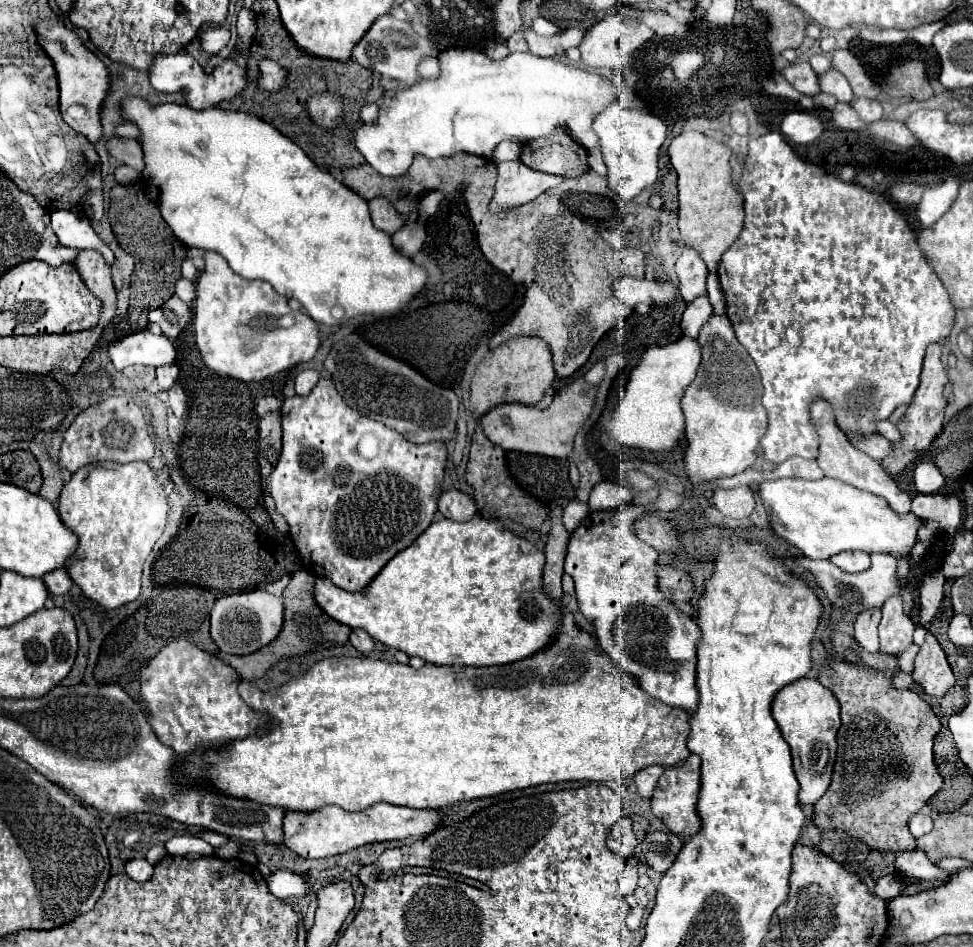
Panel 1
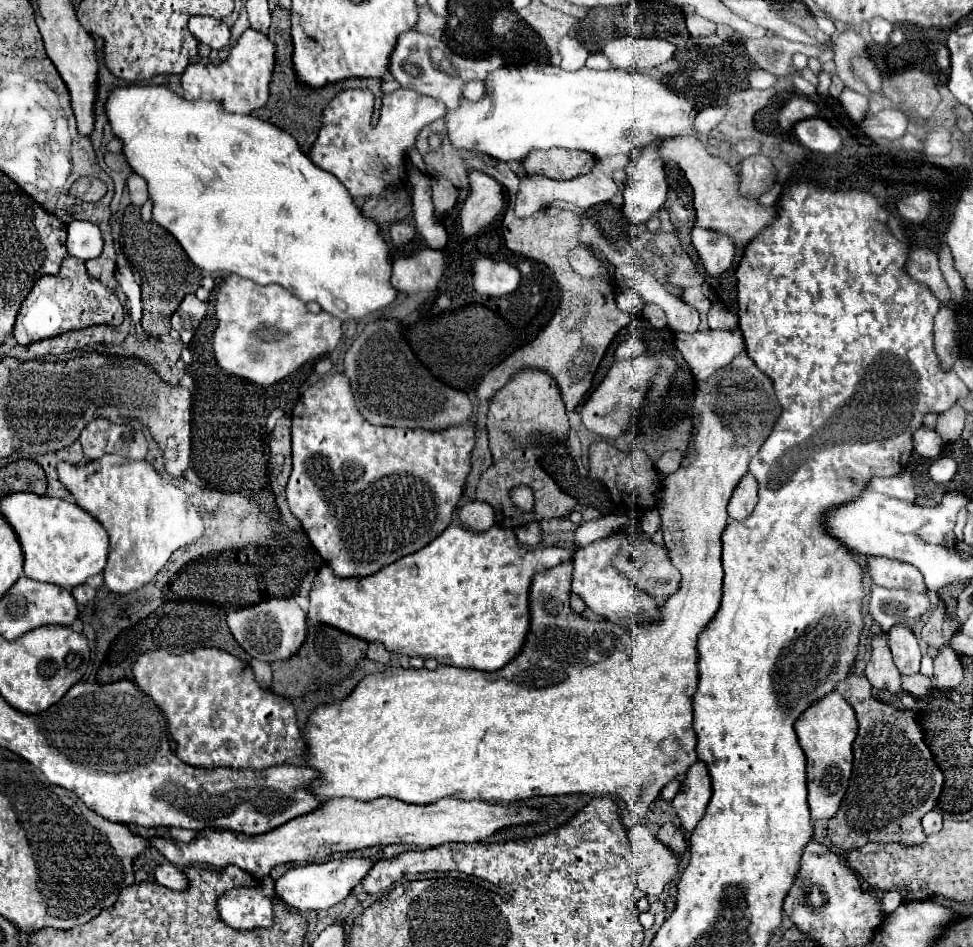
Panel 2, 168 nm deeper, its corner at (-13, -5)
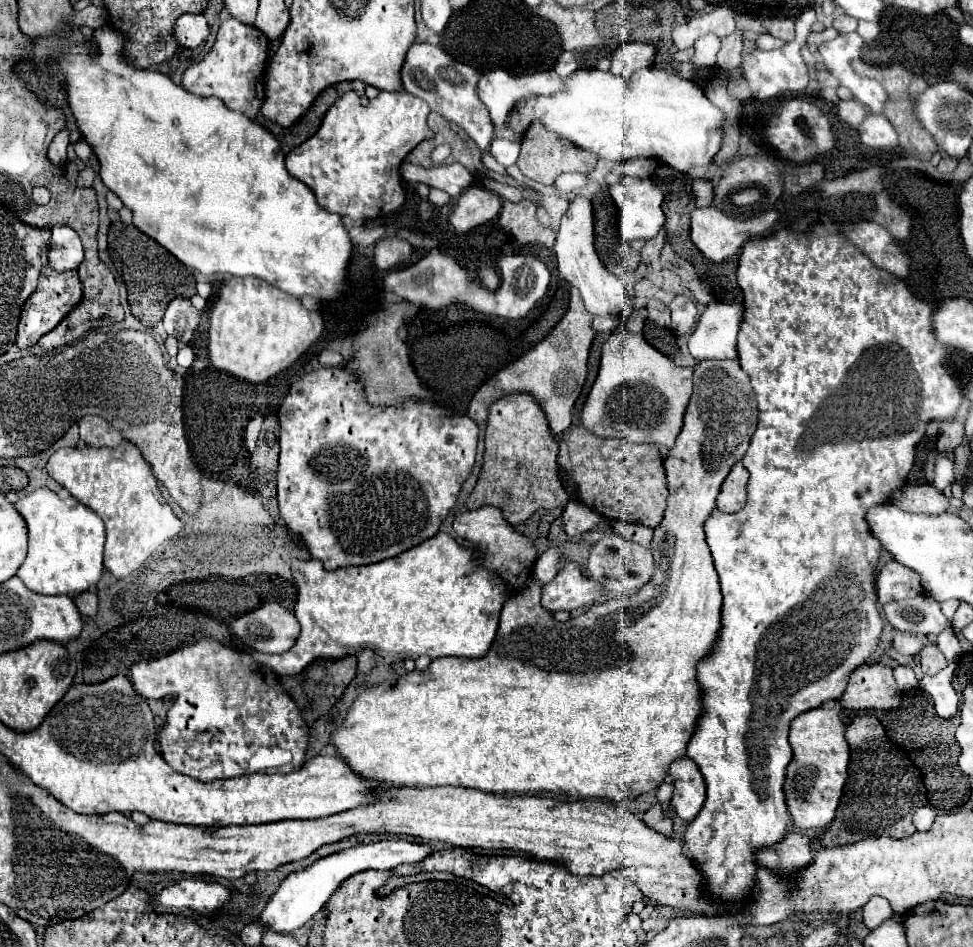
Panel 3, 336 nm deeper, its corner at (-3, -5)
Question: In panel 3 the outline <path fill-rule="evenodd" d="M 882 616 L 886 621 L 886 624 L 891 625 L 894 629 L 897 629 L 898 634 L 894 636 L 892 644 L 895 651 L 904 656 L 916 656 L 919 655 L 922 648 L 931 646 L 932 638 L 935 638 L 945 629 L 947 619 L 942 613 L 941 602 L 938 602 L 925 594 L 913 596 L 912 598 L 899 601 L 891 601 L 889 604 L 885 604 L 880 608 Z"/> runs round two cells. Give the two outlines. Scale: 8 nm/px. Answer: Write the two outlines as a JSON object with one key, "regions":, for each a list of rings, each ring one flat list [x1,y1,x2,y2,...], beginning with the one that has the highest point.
{"regions":[[[925,594,899,601,891,601,880,608,886,624,891,625,899,632,921,633,932,639,945,629,947,619,942,613,941,602,938,602]],[[899,632,892,641,895,651,904,656,919,655,922,648,931,646,932,639,921,633]]]}

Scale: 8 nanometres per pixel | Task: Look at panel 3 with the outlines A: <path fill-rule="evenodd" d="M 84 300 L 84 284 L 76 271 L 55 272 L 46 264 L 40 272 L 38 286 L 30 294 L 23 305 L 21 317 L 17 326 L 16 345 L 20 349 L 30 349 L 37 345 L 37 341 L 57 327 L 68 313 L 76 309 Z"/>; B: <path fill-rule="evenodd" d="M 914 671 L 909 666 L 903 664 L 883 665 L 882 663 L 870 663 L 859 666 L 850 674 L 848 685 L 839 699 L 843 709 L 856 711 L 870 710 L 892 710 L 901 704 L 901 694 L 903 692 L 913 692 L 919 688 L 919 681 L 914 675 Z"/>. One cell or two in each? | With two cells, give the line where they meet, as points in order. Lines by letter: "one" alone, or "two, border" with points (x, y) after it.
A: one
B: two, border (892, 665), (895, 683), (902, 692)

